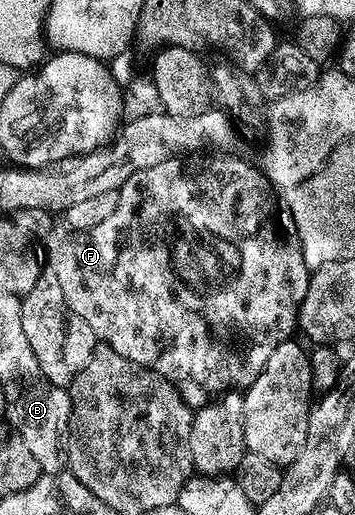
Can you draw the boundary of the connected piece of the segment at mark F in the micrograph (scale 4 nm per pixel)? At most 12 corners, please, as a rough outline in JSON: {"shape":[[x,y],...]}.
{"shape":[[233,153],[119,188],[45,263],[193,409],[257,381],[312,270]]}

